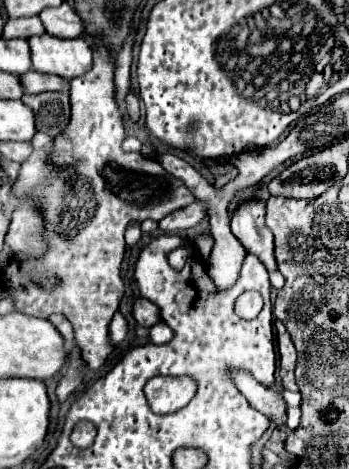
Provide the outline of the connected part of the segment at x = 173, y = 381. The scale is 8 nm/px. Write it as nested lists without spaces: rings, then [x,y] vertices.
[[[190,375],[155,376],[146,383],[144,393],[154,413],[172,413],[190,403],[196,395],[196,381]]]

